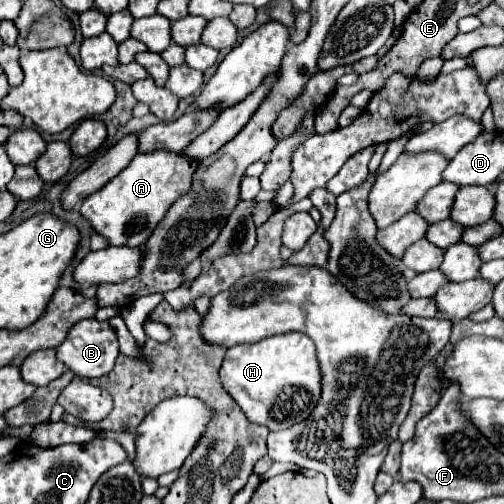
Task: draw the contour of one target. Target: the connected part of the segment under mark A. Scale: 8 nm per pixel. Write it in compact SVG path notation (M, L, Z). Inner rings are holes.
M154 150L140 152L134 160L104 188L86 196L80 212L90 220L94 230L110 240L110 244L130 244L142 246L150 238L150 232L158 226L162 216L170 210L170 204L190 192L192 176L198 168L200 160L182 160L178 152L170 150Z

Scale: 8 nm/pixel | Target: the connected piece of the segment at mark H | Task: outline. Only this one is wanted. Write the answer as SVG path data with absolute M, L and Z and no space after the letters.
M300 332L278 334L254 344L236 344L228 348L220 380L246 418L266 426L270 432L286 430L308 420L322 394L322 372L314 342Z

